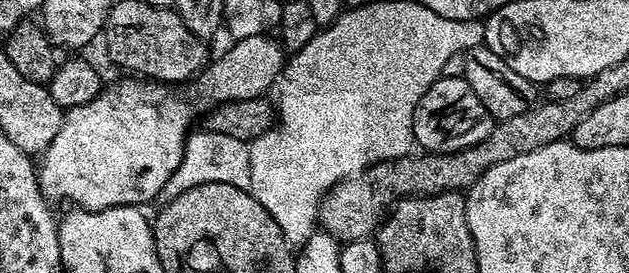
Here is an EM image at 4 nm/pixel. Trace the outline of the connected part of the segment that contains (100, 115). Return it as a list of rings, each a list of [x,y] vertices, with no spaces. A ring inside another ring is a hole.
[[[257,34],[231,44],[216,61],[214,58],[182,88],[150,79],[127,79],[131,81],[108,84],[96,97],[89,99],[89,103],[66,110],[61,131],[57,131],[53,143],[49,143],[37,165],[39,190],[47,201],[72,201],[72,206],[81,209],[112,209],[122,205],[143,207],[146,201],[153,200],[155,196],[158,198],[169,181],[169,175],[173,175],[181,163],[185,143],[193,129],[191,124],[198,113],[206,114],[226,101],[264,96],[267,88],[270,85],[272,88],[280,79],[285,64],[285,49],[278,36]]]

